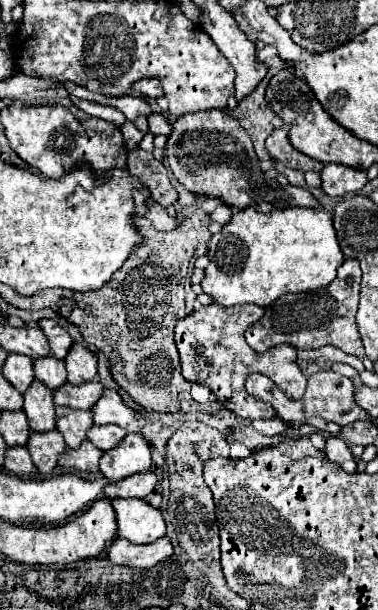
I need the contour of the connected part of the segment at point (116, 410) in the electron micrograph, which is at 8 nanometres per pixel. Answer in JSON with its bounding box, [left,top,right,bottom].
[90,389,146,431]

